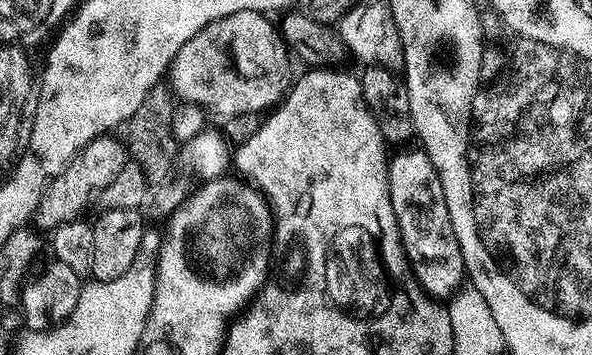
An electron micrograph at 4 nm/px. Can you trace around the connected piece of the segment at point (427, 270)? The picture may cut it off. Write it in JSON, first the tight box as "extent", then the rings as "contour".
{"extent":[388,149,466,301],"contour":[[[410,149],[399,150],[402,152],[395,159],[393,156],[388,163],[392,209],[396,213],[406,259],[414,269],[414,276],[428,295],[442,301],[463,282],[466,266],[456,241],[456,233],[452,229],[452,217],[448,213],[448,201],[444,197],[444,185],[438,170],[425,151],[406,150]]]}

